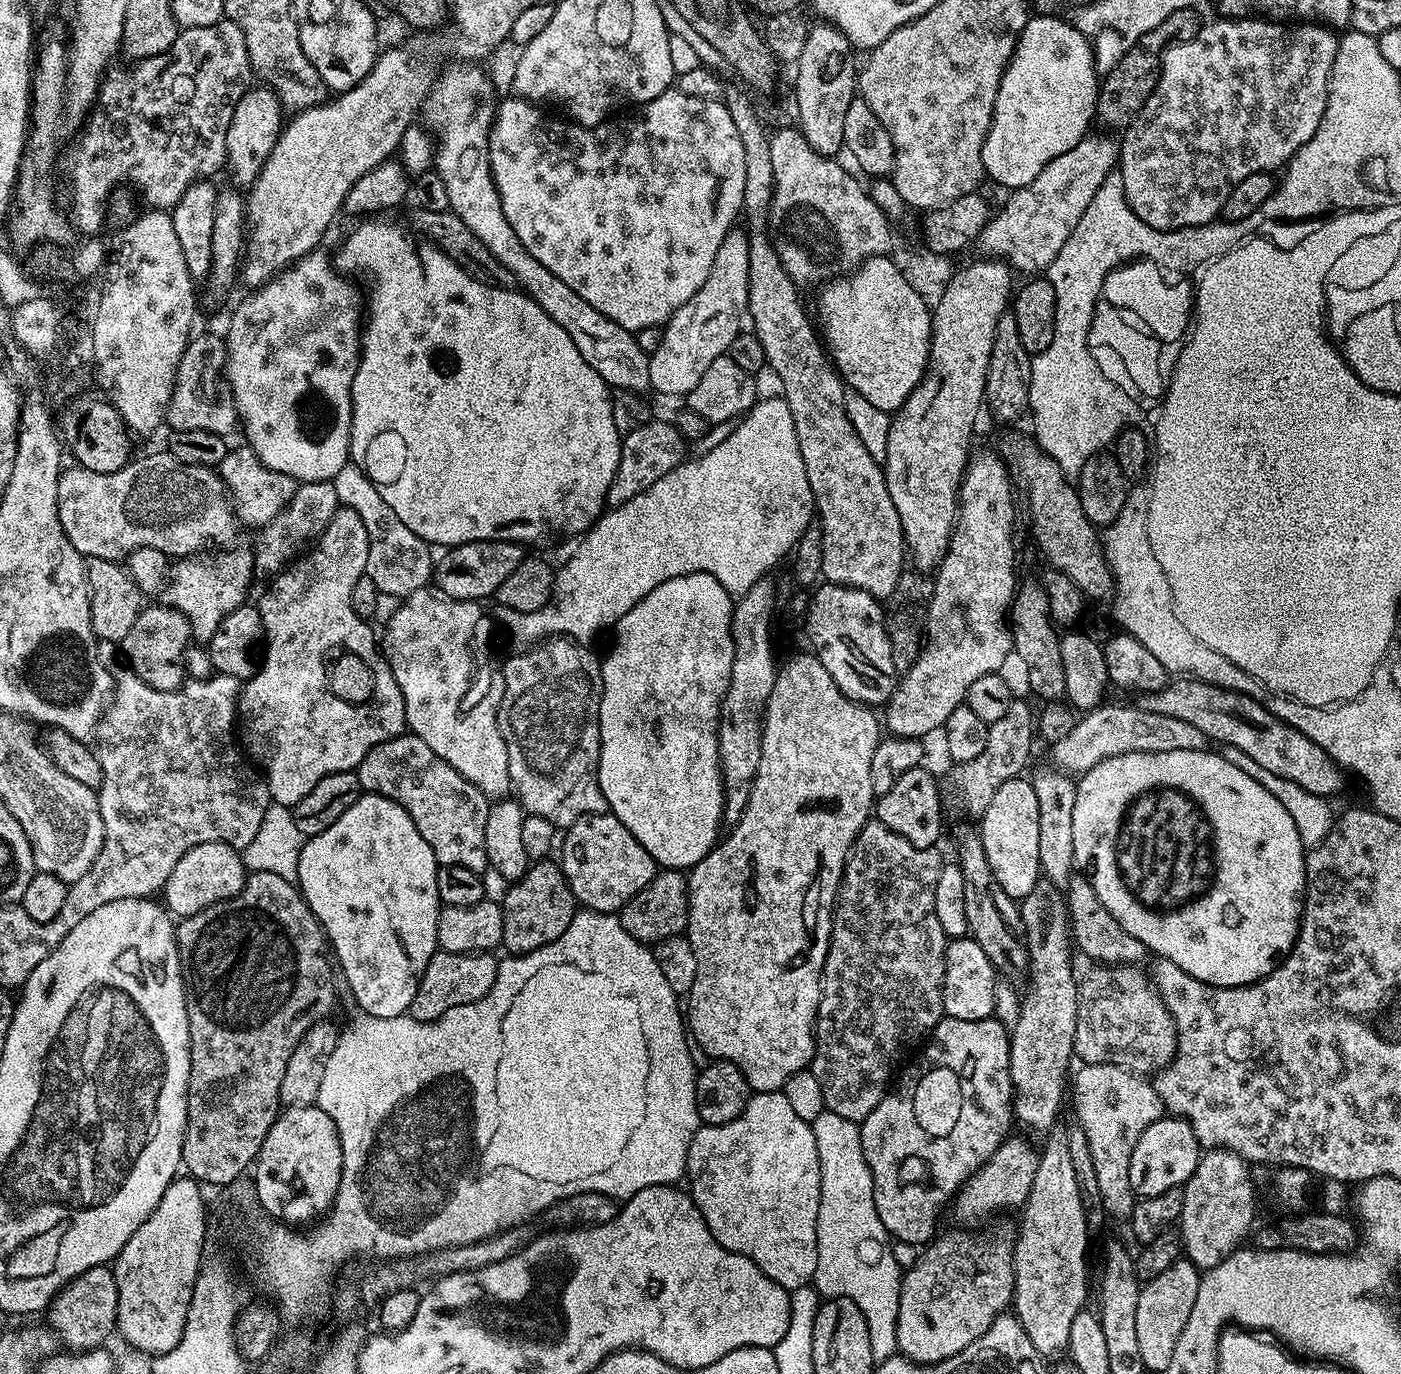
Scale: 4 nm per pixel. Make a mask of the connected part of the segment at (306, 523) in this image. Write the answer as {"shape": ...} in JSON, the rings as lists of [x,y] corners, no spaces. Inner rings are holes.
{"shape":[[[319,480],[309,484],[300,484],[297,487],[294,498],[287,506],[272,519],[271,524],[265,524],[259,529],[256,536],[256,548],[254,547],[254,568],[257,573],[269,572],[275,574],[285,571],[291,565],[292,561],[297,559],[326,530],[330,518],[334,518],[338,501],[335,494],[333,481]]]}

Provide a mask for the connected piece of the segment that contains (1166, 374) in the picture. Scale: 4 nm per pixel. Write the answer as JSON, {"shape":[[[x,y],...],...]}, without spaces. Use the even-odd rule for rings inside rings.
{"shape":[[[1101,303],[1098,311],[1092,316],[1088,343],[1092,346],[1105,344],[1114,355],[1120,356],[1120,364],[1124,367],[1125,374],[1132,379],[1131,387],[1141,397],[1143,397],[1142,395],[1163,397],[1164,393],[1168,391],[1168,385],[1172,383],[1172,370],[1176,366],[1178,355],[1177,345],[1156,339],[1147,331],[1137,327],[1135,323],[1127,324],[1124,319],[1126,316],[1123,311],[1115,308],[1114,305]]]}

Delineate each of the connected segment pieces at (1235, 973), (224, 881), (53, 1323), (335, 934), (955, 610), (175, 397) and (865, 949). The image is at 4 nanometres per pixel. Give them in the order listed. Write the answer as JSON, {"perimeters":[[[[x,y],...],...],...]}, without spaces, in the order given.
{"perimeters":[[[[1166,750],[1162,754],[1118,754],[1098,762],[1098,766],[1083,773],[1076,785],[1074,798],[1074,858],[1076,868],[1090,877],[1094,893],[1098,894],[1105,909],[1122,924],[1127,934],[1144,943],[1149,953],[1174,962],[1174,966],[1182,966],[1186,974],[1216,988],[1241,988],[1243,984],[1252,984],[1270,975],[1296,945],[1296,935],[1300,933],[1300,921],[1304,914],[1306,849],[1302,838],[1298,838],[1294,818],[1290,818],[1286,806],[1282,806],[1282,802],[1278,802],[1278,798],[1274,798],[1262,782],[1254,782],[1246,770],[1238,770],[1238,766],[1234,766],[1234,762],[1226,762],[1219,751],[1212,751]]],[[[202,842],[182,858],[178,858],[178,866],[170,870],[170,878],[166,878],[162,889],[162,903],[173,917],[193,916],[223,900],[233,900],[242,890],[246,879],[243,855],[229,844],[218,842]]],[[[111,1267],[91,1268],[74,1278],[57,1296],[47,1309],[47,1323],[61,1341],[69,1344],[76,1352],[89,1352],[92,1348],[107,1345],[108,1335],[117,1331],[118,1282]]],[[[361,794],[354,802],[354,806],[350,806],[350,810],[346,810],[346,814],[342,814],[342,818],[334,822],[334,826],[322,830],[322,834],[305,839],[304,849],[298,858],[298,874],[295,883],[304,895],[310,910],[316,915],[320,927],[323,928],[327,943],[334,953],[335,963],[346,974],[346,982],[356,999],[356,1008],[378,1018],[405,1015],[410,1002],[414,1002],[414,994],[418,994],[418,982],[430,958],[438,950],[436,939],[438,938],[438,918],[442,907],[438,898],[438,865],[434,858],[434,850],[430,850],[430,842],[426,842],[426,838],[418,834],[418,826],[414,826],[414,818],[410,818],[410,814],[406,814],[406,810],[402,810],[402,806],[398,806],[398,802],[390,798],[375,794]]],[[[976,452],[971,453],[968,467],[964,470],[964,479],[960,482],[960,495],[958,497],[958,523],[952,530],[952,538],[948,542],[948,553],[944,555],[944,560],[934,573],[934,583],[932,585],[932,601],[928,604],[928,622],[926,625],[926,639],[923,641],[920,657],[914,662],[914,666],[910,666],[910,670],[903,673],[899,677],[894,694],[888,700],[886,707],[882,712],[882,724],[885,729],[888,728],[893,737],[899,739],[923,739],[931,732],[939,733],[944,727],[946,718],[950,718],[950,714],[954,714],[954,710],[961,707],[967,701],[970,686],[974,686],[974,682],[978,682],[978,678],[982,678],[991,672],[999,673],[1000,667],[1004,664],[1007,656],[1013,655],[1012,633],[1010,631],[1009,616],[1012,606],[1012,599],[1016,596],[1018,587],[1018,579],[1016,580],[1016,544],[1012,541],[1012,531],[1016,528],[1016,508],[1018,512],[1018,504],[1012,501],[1014,497],[1014,485],[1012,476],[1008,473],[1008,467],[1001,460],[999,453],[992,452]]],[[[204,332],[193,335],[189,339],[186,350],[176,367],[176,381],[172,397],[168,403],[168,415],[166,424],[171,431],[178,430],[210,430],[210,434],[231,437],[231,432],[238,428],[238,417],[236,415],[236,404],[232,400],[232,391],[228,389],[227,379],[224,376],[224,363],[228,360],[228,350],[223,339],[220,340],[212,332]]],[[[875,818],[869,819],[848,850],[848,861],[844,863],[844,873],[840,879],[836,904],[832,907],[832,933],[824,963],[824,974],[820,982],[820,1005],[816,1011],[814,1029],[816,1049],[810,1065],[810,1071],[814,1074],[814,1078],[818,1078],[818,1086],[822,1086],[825,1109],[834,1114],[842,1114],[842,1118],[850,1118],[857,1122],[865,1120],[870,1114],[870,1110],[874,1110],[874,1106],[878,1106],[884,1093],[889,1091],[890,1081],[897,1071],[896,1063],[899,1062],[900,1055],[915,1040],[923,1041],[944,1016],[944,1003],[942,1002],[944,952],[948,949],[949,937],[945,936],[942,926],[938,922],[938,914],[934,914],[934,886],[938,886],[938,874],[942,867],[942,859],[940,860],[938,853],[936,848],[919,848],[906,842],[906,838],[894,834],[894,830],[890,830]]]]}

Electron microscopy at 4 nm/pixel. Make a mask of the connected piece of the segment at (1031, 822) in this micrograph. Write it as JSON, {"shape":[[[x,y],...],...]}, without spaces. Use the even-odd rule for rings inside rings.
{"shape":[[[1031,779],[1002,782],[990,806],[986,806],[983,816],[979,817],[978,824],[980,841],[986,850],[986,862],[990,862],[994,878],[998,878],[998,886],[1006,890],[1011,900],[1024,900],[1042,879],[1038,858],[1038,797],[1034,795]]]}

